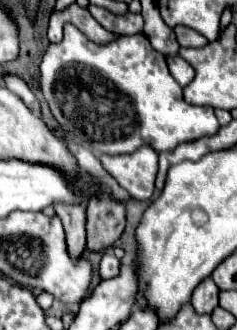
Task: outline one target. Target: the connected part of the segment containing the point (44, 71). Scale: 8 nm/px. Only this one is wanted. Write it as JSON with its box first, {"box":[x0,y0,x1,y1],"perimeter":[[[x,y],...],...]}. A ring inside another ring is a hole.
{"box":[39,24,219,154],"perimeter":[[[67,24],[63,40],[59,44],[49,44],[43,54],[39,66],[39,88],[59,126],[101,154],[129,154],[143,144],[153,146],[157,152],[173,150],[181,142],[191,142],[219,130],[211,106],[191,106],[183,100],[181,86],[169,74],[165,56],[151,46],[143,32],[97,44],[73,24]]]}

